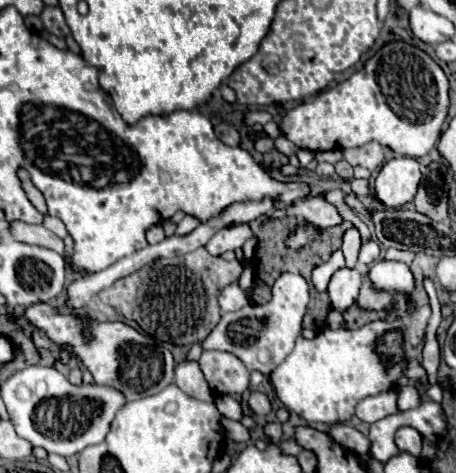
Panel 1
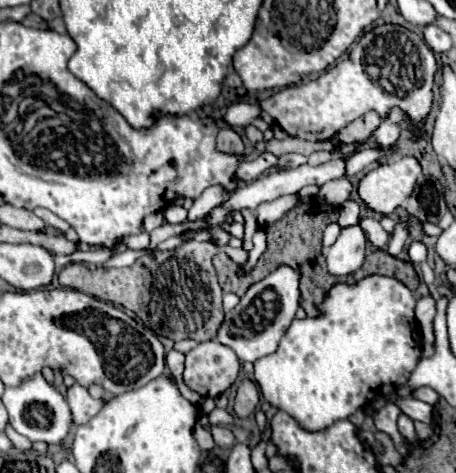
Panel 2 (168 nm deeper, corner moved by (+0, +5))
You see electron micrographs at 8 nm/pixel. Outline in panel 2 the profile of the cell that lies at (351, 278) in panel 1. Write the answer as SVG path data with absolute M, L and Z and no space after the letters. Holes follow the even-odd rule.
M350 226L342 228L336 244L328 250L328 272L332 276L350 276L364 264L366 256L366 238L362 228Z

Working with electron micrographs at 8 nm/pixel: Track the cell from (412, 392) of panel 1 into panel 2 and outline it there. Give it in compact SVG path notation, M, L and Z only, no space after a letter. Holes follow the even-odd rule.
M422 386L422 388L416 388L416 390L412 390L410 392L412 394L412 398L416 398L416 400L422 400L422 402L426 402L426 404L430 404L430 406L434 406L436 402L438 402L438 394L432 390L432 388L426 388L426 386Z

